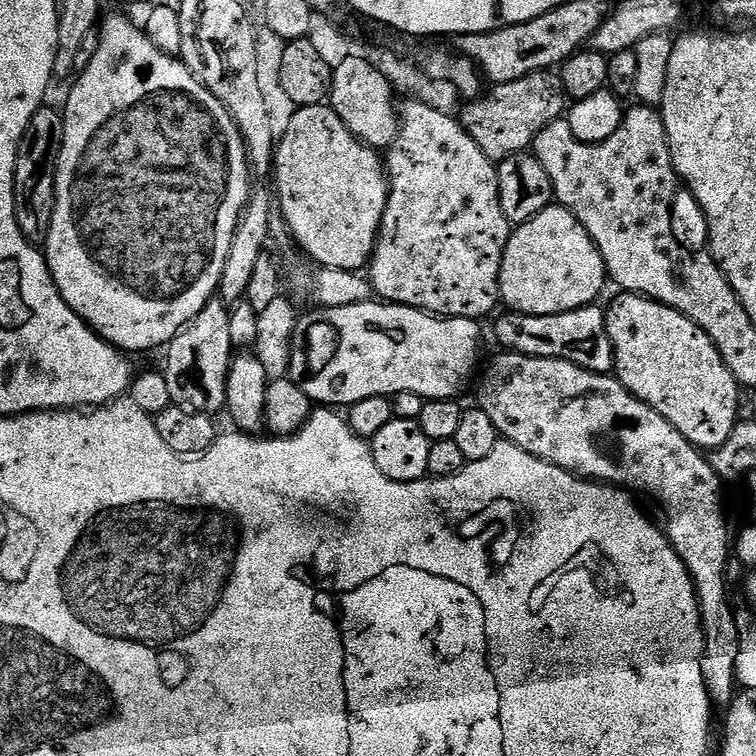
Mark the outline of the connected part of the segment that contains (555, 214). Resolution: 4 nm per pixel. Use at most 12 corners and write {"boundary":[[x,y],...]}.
{"boundary":[[569,208],[509,235],[499,299],[525,316],[573,312],[606,285]]}

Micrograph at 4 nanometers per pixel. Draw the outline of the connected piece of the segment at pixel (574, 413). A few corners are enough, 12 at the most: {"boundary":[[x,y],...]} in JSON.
{"boundary":[[497,351],[475,403],[507,443],[649,496],[738,696],[722,477],[612,374]]}

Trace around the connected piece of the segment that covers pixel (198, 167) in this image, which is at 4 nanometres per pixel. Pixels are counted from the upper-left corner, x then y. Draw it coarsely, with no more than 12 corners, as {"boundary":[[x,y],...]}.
{"boundary":[[103,17],[62,107],[48,269],[125,353],[217,295],[234,118]]}

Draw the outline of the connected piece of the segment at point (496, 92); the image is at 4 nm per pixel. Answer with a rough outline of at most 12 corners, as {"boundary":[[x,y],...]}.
{"boundary":[[559,75],[492,84],[458,112],[493,162],[566,112]]}

